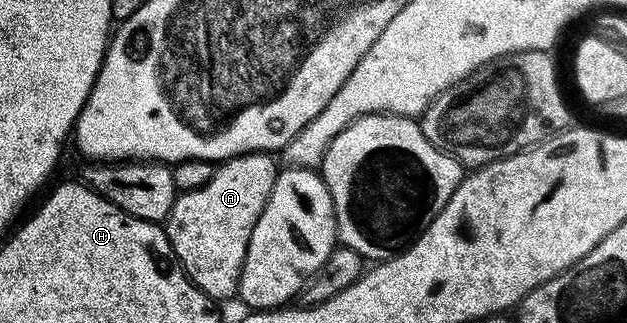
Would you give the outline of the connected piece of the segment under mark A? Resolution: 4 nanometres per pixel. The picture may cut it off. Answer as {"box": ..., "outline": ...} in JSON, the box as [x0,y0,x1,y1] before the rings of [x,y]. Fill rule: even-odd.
{"box":[165,152,281,301],"outline":[[[246,152],[224,160],[199,189],[180,191],[169,210],[165,221],[169,246],[173,246],[173,254],[183,273],[211,300],[234,301],[238,297],[241,270],[245,266],[249,238],[253,238],[253,226],[257,226],[257,218],[261,218],[261,210],[265,210],[265,202],[269,202],[269,194],[281,171],[277,160],[275,165],[275,160],[276,157],[269,152]]]}

